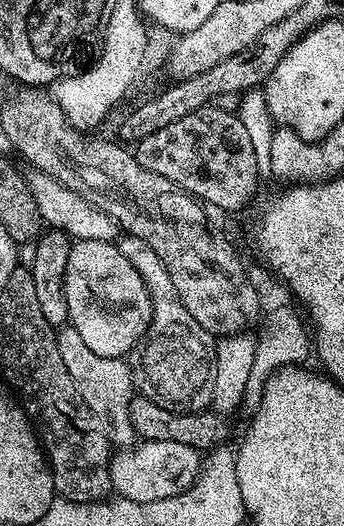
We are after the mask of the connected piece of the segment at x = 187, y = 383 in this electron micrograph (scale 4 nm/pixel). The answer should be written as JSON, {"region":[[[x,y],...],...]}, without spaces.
{"region":[[[123,234],[117,247],[125,258],[129,258],[129,266],[141,274],[151,299],[151,321],[147,333],[129,353],[134,387],[145,398],[160,401],[175,410],[206,409],[213,398],[216,337],[207,332],[189,310],[185,310],[185,302],[179,300],[177,286],[173,286],[165,262],[157,258],[153,246],[149,246],[145,238]]]}

